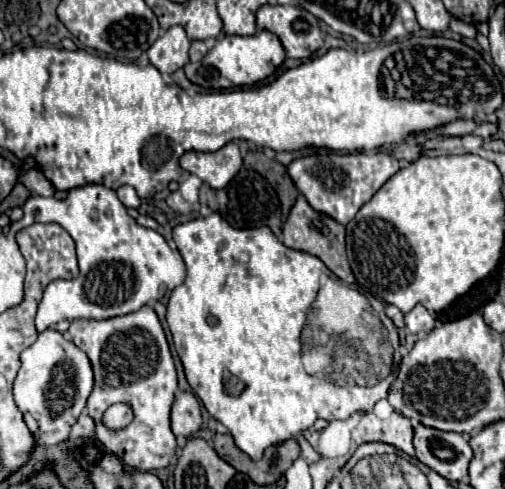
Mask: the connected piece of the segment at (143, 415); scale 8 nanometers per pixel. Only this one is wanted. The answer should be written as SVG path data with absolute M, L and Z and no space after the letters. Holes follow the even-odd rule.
M144 305L140 311L104 321L74 319L68 337L88 355L94 369L94 389L88 397L86 409L96 421L96 439L106 451L118 455L128 467L138 471L168 467L176 453L176 437L170 429L170 407L178 383L172 353L154 309ZM114 403L128 403L134 409L134 421L116 433L108 431L100 421L104 409Z

